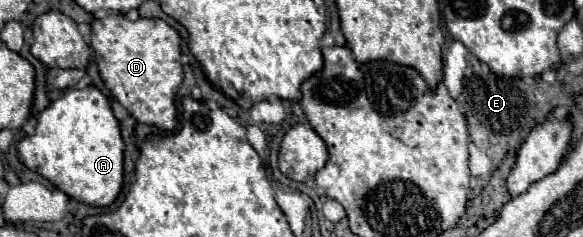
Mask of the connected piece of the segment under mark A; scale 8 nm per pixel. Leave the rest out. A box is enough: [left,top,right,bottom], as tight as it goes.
[18,86,124,206]

